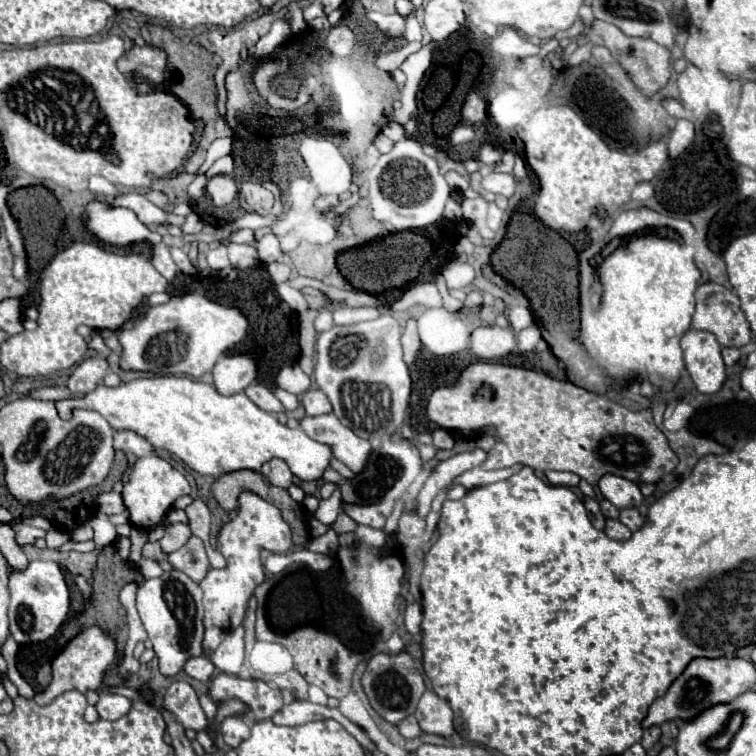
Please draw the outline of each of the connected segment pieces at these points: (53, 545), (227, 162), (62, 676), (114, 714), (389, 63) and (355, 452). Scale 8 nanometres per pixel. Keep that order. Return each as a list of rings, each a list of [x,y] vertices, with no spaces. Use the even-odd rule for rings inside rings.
[[[50,528],[48,534],[46,534],[46,542],[48,542],[50,550],[58,550],[62,544],[68,542],[68,534],[58,530],[58,528]]]
[[[222,156],[220,160],[216,160],[212,164],[212,168],[206,172],[206,178],[212,178],[212,176],[218,176],[218,174],[232,174],[234,166],[232,166],[232,156]]]
[[[98,626],[86,628],[76,638],[72,638],[68,642],[68,646],[56,656],[56,660],[52,662],[52,682],[34,700],[40,706],[48,706],[54,698],[58,698],[60,694],[64,694],[68,690],[78,690],[78,692],[98,690],[102,684],[104,670],[114,662],[114,658],[116,658],[116,642],[112,638],[108,638]]]
[[[100,694],[100,702],[96,704],[100,718],[104,720],[118,720],[130,710],[132,702],[120,694]]]
[[[412,42],[412,44],[406,44],[406,46],[402,46],[400,50],[396,50],[396,52],[390,52],[390,54],[382,54],[382,56],[378,56],[378,60],[376,60],[376,64],[378,64],[378,68],[382,68],[382,70],[386,70],[386,72],[392,72],[392,70],[396,70],[410,54],[414,54],[414,52],[418,52],[422,48],[422,44],[420,42]]]
[[[334,414],[306,416],[300,426],[312,440],[332,444],[334,458],[344,462],[354,474],[360,474],[366,468],[372,454],[370,442],[358,438],[350,428],[342,426]]]

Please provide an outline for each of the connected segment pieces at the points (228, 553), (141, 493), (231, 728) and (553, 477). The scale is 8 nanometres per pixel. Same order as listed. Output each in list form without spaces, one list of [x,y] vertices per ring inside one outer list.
[[[252,492],[240,494],[240,508],[230,516],[232,520],[218,532],[218,550],[226,558],[224,570],[212,570],[200,582],[204,590],[204,626],[218,626],[222,630],[236,630],[242,624],[248,600],[258,584],[264,582],[264,568],[260,564],[260,550],[286,552],[292,548],[292,532],[284,522],[280,510]]]
[[[118,430],[114,434],[114,447],[128,454],[132,452],[136,456],[136,462],[130,471],[127,471],[123,480],[122,498],[124,506],[130,512],[130,524],[132,520],[140,522],[142,528],[156,528],[168,510],[172,510],[172,504],[180,496],[190,494],[190,484],[182,472],[178,472],[170,462],[160,458],[154,452],[154,446],[140,434],[132,430]]]
[[[230,716],[230,718],[226,718],[222,722],[220,734],[224,736],[224,742],[230,748],[238,748],[250,736],[250,726],[248,726],[246,720],[242,720],[238,716]]]
[[[546,472],[546,478],[550,484],[562,484],[562,486],[578,486],[580,478],[572,472]]]

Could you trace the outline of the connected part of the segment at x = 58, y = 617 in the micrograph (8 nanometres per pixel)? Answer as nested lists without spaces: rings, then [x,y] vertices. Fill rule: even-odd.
[[[34,560],[24,572],[12,572],[10,576],[10,632],[18,644],[44,642],[57,634],[70,612],[70,592],[65,574],[58,562]]]

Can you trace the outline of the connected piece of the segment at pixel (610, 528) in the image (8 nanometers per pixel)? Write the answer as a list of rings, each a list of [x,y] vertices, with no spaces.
[[[606,520],[606,528],[604,532],[612,538],[612,540],[628,540],[632,536],[632,532],[620,524],[620,520]]]

